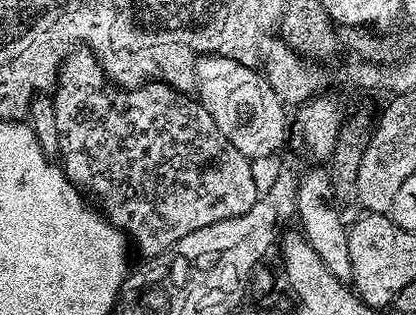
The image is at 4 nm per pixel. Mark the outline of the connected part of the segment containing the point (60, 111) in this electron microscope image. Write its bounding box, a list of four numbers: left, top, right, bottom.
[50,47,258,259]

